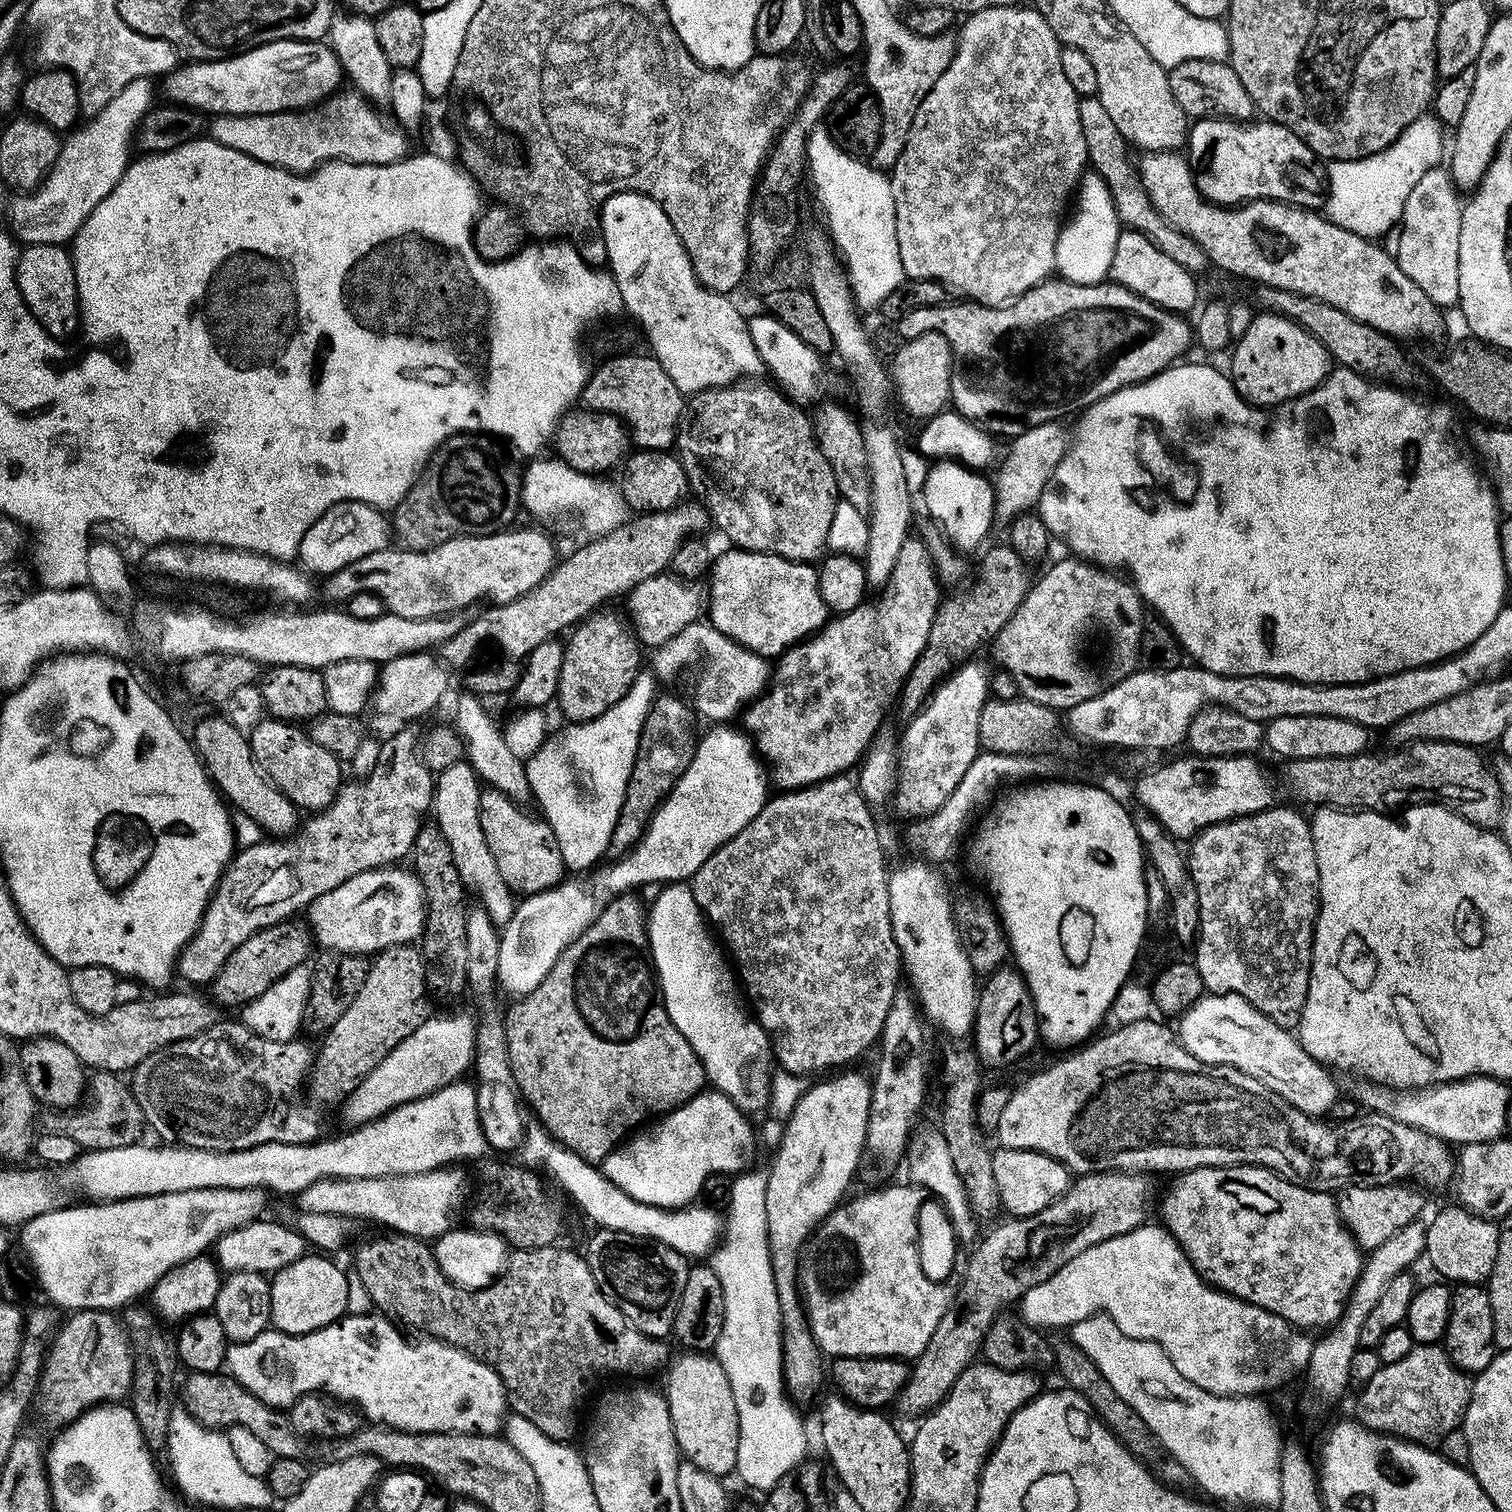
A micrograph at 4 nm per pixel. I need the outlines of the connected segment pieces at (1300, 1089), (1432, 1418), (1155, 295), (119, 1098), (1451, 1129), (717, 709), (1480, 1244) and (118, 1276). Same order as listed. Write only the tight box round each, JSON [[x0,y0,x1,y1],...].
[[1178,992,1336,1118],[1355,1344,1472,1446],[1107,231,1197,314],[66,1070,146,1151],[1356,1075,1510,1146],[650,620,770,724],[1423,1206,1500,1285],[19,1188,267,1312]]

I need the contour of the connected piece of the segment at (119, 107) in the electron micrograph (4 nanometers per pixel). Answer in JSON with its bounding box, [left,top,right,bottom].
[11,78,153,245]

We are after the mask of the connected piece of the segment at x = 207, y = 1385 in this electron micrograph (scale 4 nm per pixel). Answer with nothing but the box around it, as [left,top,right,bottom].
[184,1372,305,1458]

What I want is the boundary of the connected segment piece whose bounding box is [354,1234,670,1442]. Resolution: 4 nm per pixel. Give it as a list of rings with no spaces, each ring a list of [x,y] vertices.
[[[386,1235],[366,1241],[356,1252],[354,1274],[362,1278],[372,1299],[372,1308],[395,1318],[401,1325],[417,1328],[425,1337],[451,1344],[488,1364],[504,1384],[507,1407],[515,1415],[534,1423],[552,1440],[573,1439],[571,1436],[580,1424],[580,1411],[603,1376],[648,1378],[644,1376],[669,1363],[665,1341],[648,1336],[632,1325],[626,1314],[622,1314],[619,1303],[596,1281],[581,1253],[579,1256],[561,1246],[522,1248],[509,1255],[504,1271],[491,1284],[470,1289],[458,1287],[442,1274],[431,1243],[414,1236]]]

